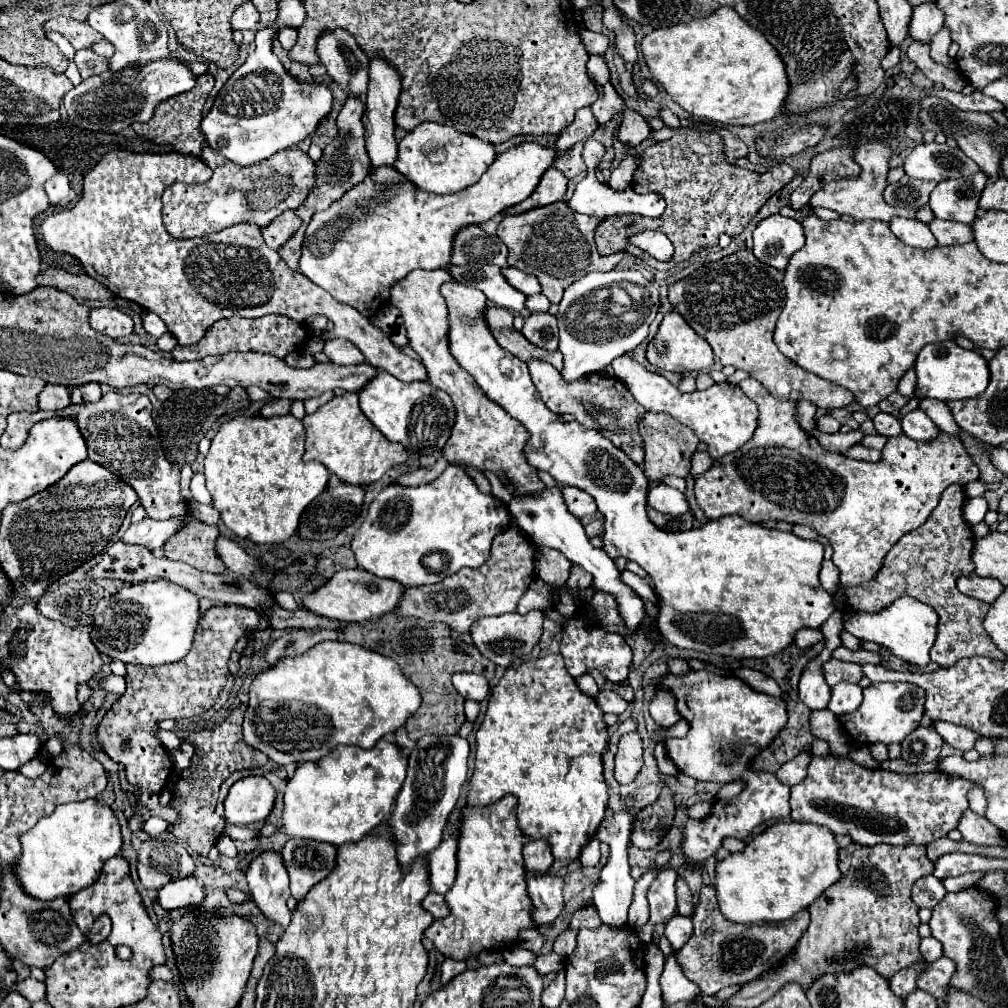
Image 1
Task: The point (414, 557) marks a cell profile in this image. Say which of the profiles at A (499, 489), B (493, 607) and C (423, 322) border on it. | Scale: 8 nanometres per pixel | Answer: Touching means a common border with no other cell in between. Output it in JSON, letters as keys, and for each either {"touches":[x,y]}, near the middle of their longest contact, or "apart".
{"A":{"touches":[499,499]},"B":{"touches":[466,566]},"C":{"touches":[458,464]}}

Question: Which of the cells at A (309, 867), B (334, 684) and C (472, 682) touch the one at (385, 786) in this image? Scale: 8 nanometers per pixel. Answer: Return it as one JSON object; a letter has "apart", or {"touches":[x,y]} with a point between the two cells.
{"A":{"touches":[315,839]},"B":{"touches":[343,744]},"C":"apart"}

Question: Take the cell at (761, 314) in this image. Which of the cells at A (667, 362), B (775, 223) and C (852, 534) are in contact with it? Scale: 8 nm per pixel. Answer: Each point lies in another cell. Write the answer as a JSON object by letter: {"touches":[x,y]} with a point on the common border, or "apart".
{"A":{"touches":[697,333]},"B":{"touches":[765,263]},"C":{"touches":[770,392]}}

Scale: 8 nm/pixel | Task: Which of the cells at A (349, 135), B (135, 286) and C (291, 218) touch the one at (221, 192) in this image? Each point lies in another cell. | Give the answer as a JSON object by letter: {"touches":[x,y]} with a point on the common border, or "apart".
{"A":{"touches":[311,189]},"B":{"touches":[197,183]},"C":{"touches":[277,217]}}

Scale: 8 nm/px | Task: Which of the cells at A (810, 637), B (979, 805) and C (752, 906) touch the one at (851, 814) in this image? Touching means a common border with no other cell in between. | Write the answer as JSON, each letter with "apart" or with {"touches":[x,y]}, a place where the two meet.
{"A":"apart","B":{"touches":[968,794]},"C":{"touches":[814,823]}}

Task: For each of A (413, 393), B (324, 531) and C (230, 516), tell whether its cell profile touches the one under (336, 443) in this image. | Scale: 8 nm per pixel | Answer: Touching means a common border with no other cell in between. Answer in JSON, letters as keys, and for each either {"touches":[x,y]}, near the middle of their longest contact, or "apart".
{"A":{"touches":[379,429]},"B":{"touches":[346,482]},"C":{"touches":[304,451]}}

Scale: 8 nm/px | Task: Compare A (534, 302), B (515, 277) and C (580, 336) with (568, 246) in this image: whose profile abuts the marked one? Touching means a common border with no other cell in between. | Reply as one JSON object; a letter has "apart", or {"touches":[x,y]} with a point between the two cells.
{"A":{"touches":[546,297]},"B":{"touches":[529,274]},"C":{"touches":[582,277]}}

